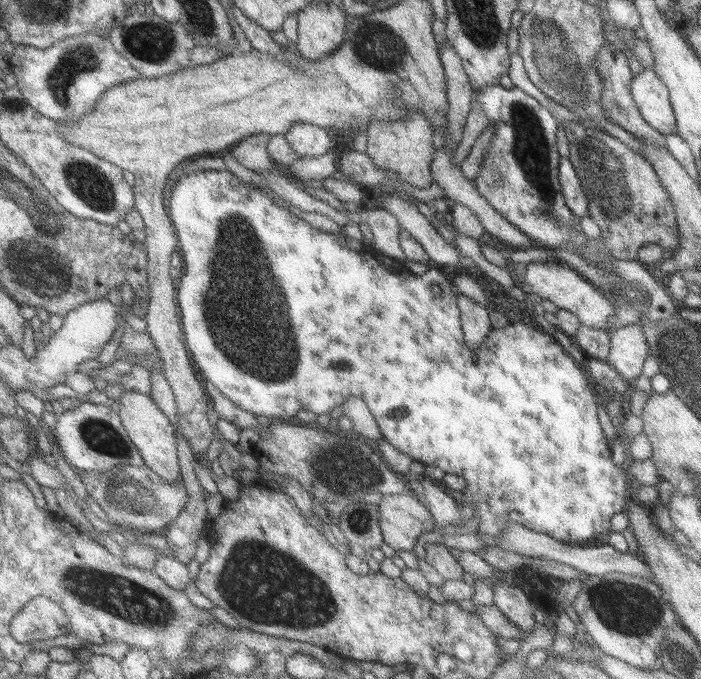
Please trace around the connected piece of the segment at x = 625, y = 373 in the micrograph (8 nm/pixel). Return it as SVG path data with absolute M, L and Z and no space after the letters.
M641 322L620 326L609 335L609 352L604 361L629 383L641 374L643 361L649 355Z

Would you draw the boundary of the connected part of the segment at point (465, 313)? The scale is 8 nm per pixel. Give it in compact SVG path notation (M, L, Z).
M457 295L456 305L458 306L460 328L465 346L471 352L482 349L483 342L492 330L489 324L489 311L481 304L475 304L460 295Z

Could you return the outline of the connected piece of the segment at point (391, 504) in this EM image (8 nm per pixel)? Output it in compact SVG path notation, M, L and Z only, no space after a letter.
M412 491L381 495L377 503L382 542L397 550L412 551L419 534L429 532L433 518Z

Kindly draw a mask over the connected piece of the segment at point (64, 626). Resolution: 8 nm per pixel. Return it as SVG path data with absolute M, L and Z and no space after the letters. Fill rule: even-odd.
M47 597L32 598L10 625L10 634L19 643L50 641L70 634L65 609Z

